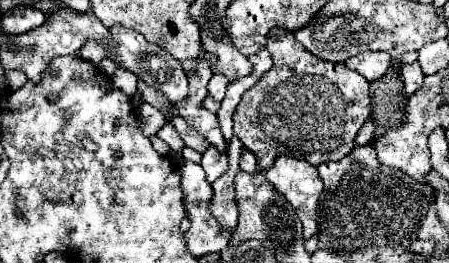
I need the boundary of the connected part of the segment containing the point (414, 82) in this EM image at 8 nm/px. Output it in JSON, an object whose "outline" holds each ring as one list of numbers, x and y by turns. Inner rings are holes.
{"outline":[[418,61,412,63,412,65,402,65,400,73,402,73,402,79,404,79,404,93,406,93,406,97,410,97,414,91,418,91,422,87,424,73,422,73]]}

